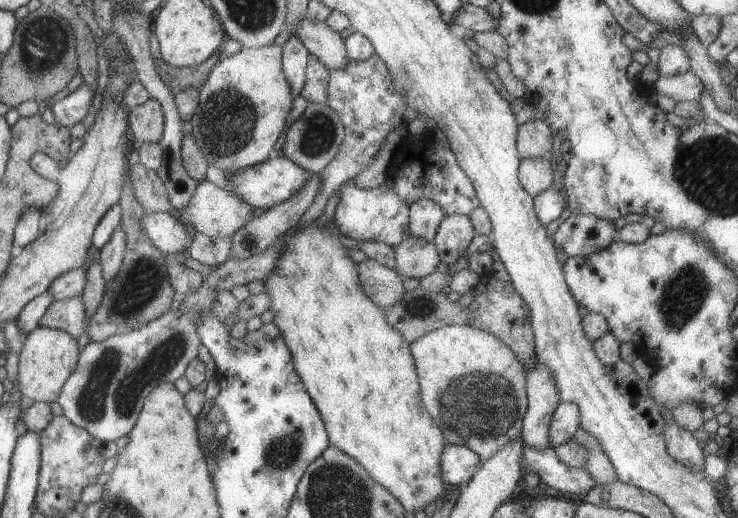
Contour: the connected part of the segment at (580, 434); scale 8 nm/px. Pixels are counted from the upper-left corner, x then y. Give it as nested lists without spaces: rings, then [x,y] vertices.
[[[581,427],[572,438],[578,445],[587,449],[585,470],[594,478],[596,485],[608,485],[618,479],[609,457],[602,451],[600,442]]]

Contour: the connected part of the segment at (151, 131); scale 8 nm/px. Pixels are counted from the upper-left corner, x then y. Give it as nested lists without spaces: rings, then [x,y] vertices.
[[[150,98],[144,105],[132,110],[130,118],[130,136],[139,145],[142,143],[158,143],[165,126],[162,106]]]

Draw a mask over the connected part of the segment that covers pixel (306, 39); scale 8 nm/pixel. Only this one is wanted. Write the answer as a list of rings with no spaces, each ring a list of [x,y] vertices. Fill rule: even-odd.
[[[305,16],[297,25],[296,34],[304,47],[310,52],[310,55],[316,56],[329,72],[346,67],[348,58],[344,47],[344,39],[340,37],[339,33],[331,30],[325,21],[309,20]]]

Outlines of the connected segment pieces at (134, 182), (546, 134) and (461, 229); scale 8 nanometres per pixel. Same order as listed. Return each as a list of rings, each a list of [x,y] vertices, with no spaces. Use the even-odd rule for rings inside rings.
[[[141,163],[129,168],[129,180],[136,199],[148,213],[175,212],[168,199],[164,182]]]
[[[531,119],[519,126],[517,150],[521,159],[542,158],[551,161],[554,158],[553,134],[545,121]]]
[[[446,215],[433,241],[441,263],[453,266],[460,257],[465,256],[475,236],[469,216]]]

